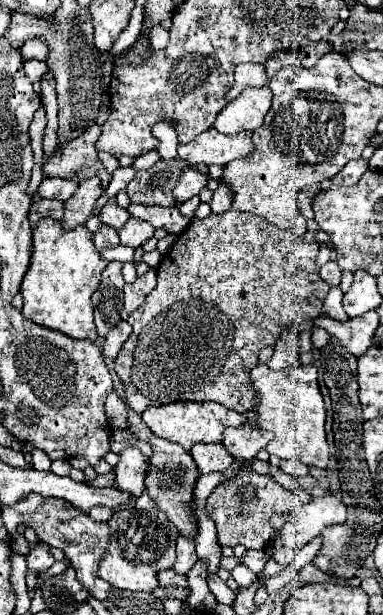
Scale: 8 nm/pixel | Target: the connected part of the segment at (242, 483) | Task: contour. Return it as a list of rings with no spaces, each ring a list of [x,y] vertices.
[[[244,468],[236,480],[222,482],[206,500],[206,512],[214,518],[218,530],[218,544],[224,546],[246,546],[248,550],[264,550],[276,534],[270,518],[278,512],[290,512],[298,506],[294,494],[274,482],[268,474],[256,474],[252,468]]]

